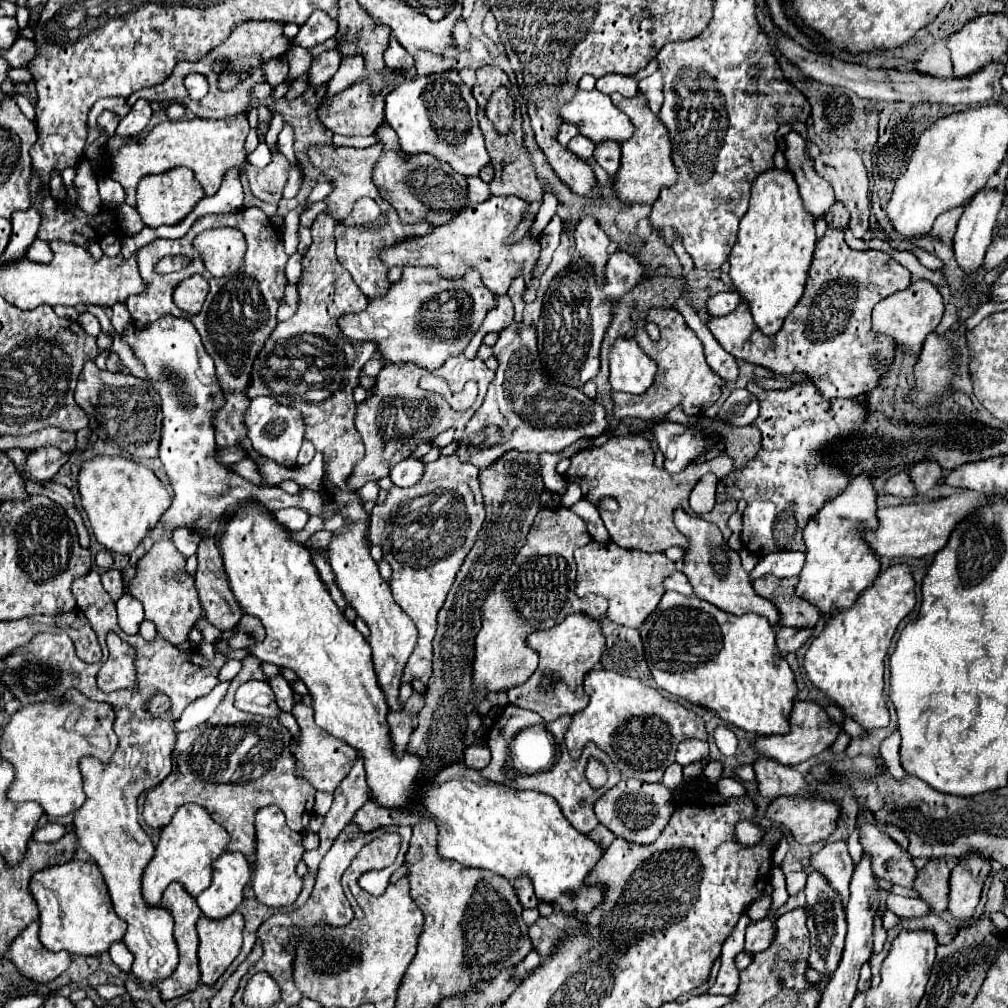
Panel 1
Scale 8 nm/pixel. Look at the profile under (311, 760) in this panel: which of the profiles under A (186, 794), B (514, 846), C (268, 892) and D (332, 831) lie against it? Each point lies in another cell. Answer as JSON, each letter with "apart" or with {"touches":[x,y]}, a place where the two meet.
{"A":{"touches":[294,769]},"B":{"touches":[331,734]},"C":"apart","D":{"touches":[345,776]}}

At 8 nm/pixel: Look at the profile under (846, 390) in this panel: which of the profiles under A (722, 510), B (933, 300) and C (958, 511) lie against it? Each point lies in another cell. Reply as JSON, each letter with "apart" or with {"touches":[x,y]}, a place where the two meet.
{"A":"apart","B":{"touches":[872,314]},"C":"apart"}

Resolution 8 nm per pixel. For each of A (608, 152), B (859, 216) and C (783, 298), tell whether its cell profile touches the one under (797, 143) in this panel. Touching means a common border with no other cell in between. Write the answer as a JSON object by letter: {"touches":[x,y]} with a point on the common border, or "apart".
{"A":"apart","B":{"touches":[825,180]},"C":{"touches":[799,196]}}

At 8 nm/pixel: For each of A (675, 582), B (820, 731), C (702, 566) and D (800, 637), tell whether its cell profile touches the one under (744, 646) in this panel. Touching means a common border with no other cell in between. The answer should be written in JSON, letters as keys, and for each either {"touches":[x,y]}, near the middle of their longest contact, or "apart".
{"A":{"touches":[679,592]},"B":{"touches":[780,733]},"C":{"touches":[733,613]},"D":{"touches":[776,645]}}

